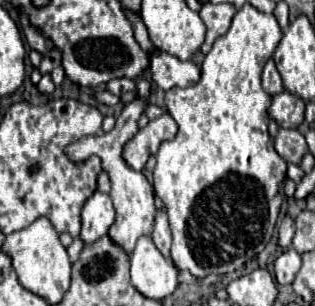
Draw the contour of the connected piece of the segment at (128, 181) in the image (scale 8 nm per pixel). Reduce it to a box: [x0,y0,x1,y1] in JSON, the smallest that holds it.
[67,78,155,252]

